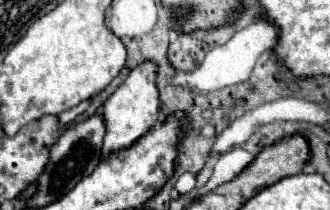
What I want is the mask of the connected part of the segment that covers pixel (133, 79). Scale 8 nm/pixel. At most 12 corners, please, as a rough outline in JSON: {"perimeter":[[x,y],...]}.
{"perimeter":[[139,64],[103,104],[103,156],[159,120],[157,64]]}

